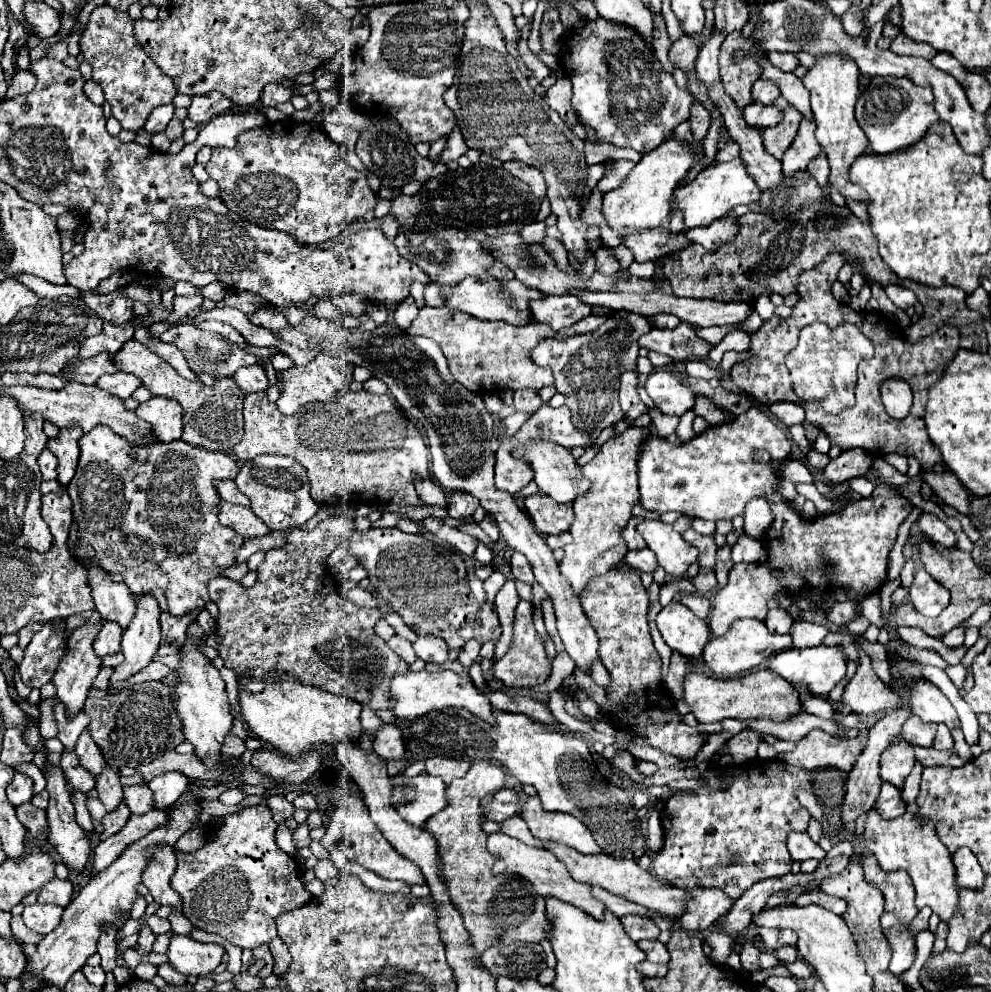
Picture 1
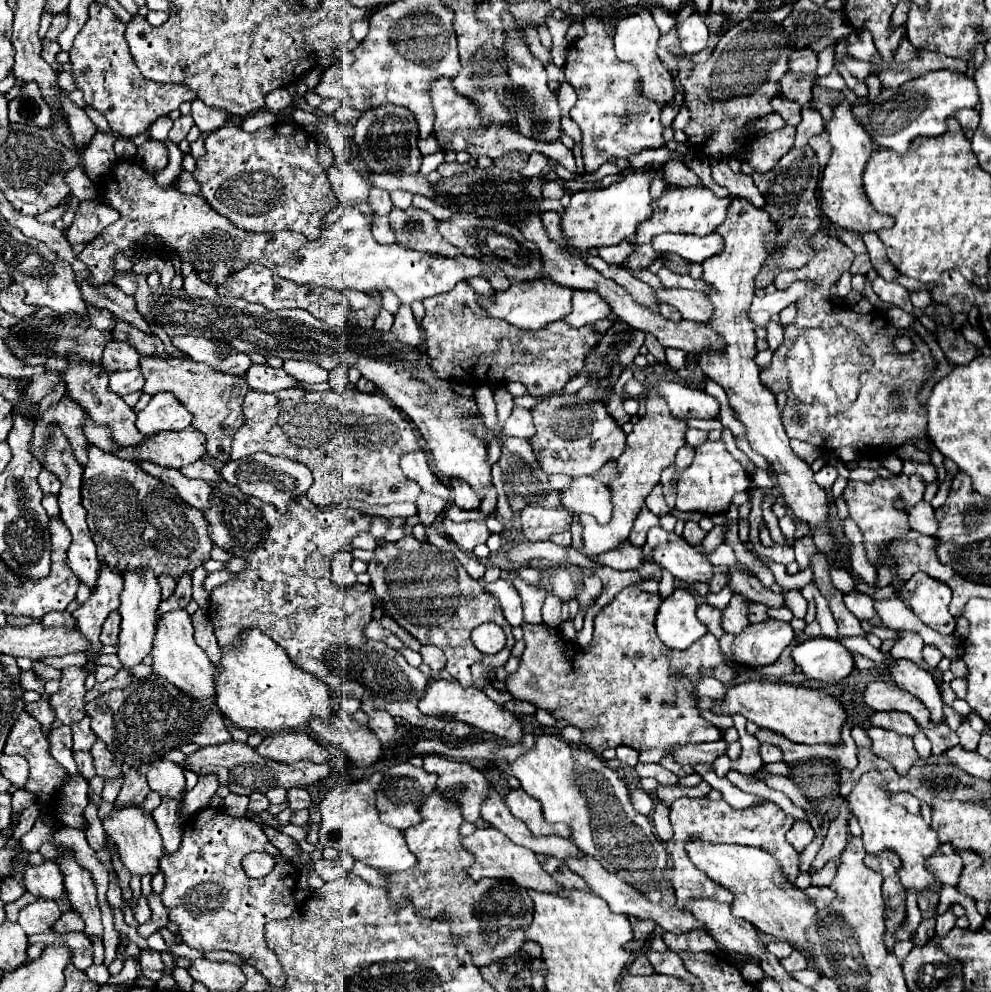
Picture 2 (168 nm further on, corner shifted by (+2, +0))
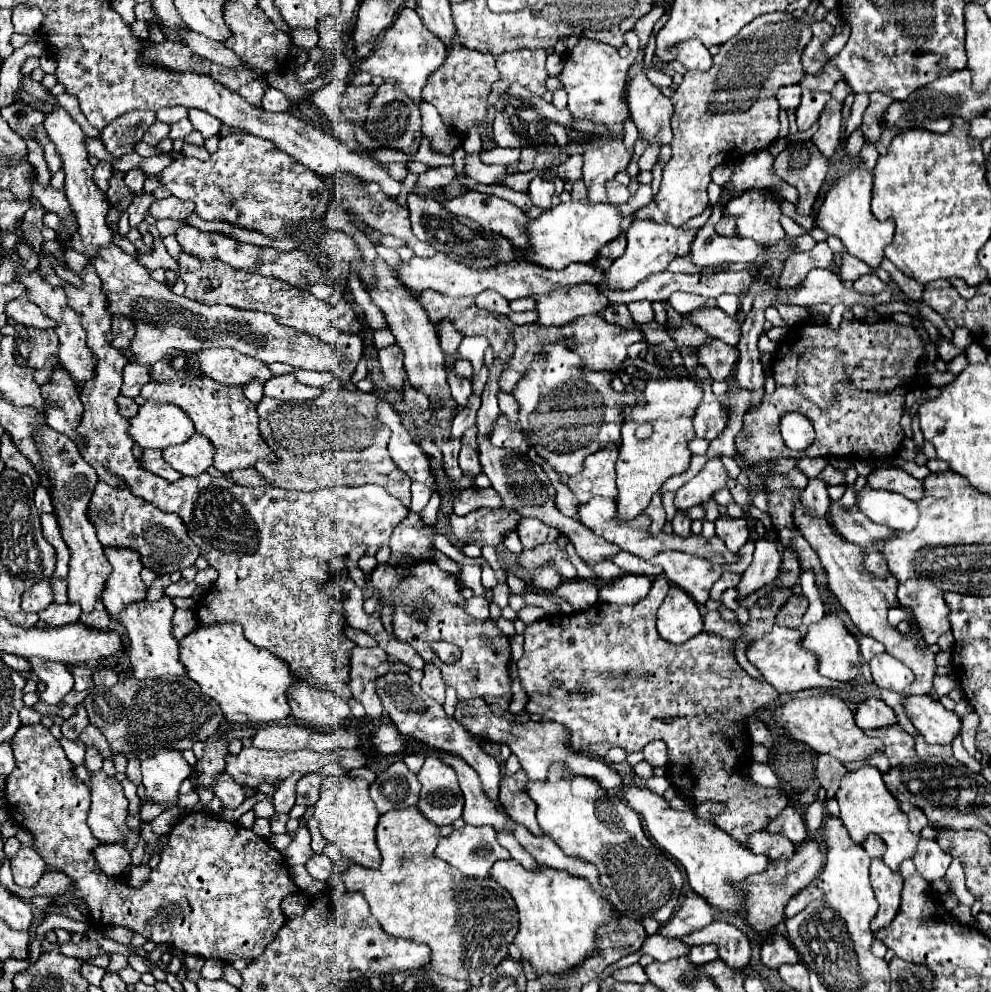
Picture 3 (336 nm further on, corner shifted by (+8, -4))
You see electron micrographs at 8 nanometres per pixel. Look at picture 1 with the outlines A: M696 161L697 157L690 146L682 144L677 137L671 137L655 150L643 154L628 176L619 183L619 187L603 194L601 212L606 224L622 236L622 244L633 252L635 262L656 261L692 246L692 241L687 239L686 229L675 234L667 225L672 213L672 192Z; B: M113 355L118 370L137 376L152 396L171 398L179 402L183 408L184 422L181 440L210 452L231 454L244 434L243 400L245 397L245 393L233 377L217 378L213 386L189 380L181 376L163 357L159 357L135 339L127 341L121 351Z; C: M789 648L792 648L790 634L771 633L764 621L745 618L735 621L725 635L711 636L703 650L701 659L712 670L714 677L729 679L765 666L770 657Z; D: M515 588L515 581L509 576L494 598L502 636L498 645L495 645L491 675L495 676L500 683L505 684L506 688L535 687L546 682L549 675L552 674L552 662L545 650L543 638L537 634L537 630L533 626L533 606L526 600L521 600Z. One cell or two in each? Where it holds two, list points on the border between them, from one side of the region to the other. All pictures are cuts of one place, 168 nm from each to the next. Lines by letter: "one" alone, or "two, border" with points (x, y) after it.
A: two, border (666, 226), (650, 227), (646, 230), (621, 235)
B: one
C: one
D: two, border (520, 599), (514, 609), (511, 643), (507, 650), (493, 663)

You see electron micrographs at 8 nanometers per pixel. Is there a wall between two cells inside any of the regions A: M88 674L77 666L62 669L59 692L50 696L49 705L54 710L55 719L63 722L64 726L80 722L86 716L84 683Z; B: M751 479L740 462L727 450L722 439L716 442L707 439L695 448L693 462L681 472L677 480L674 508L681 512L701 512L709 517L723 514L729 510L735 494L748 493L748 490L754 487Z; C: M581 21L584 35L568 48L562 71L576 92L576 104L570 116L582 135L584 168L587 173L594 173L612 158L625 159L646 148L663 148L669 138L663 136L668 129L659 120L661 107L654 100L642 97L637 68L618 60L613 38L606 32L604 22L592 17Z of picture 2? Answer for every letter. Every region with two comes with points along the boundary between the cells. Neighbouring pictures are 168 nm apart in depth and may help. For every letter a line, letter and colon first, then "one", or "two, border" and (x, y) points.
A: one
B: one
C: one

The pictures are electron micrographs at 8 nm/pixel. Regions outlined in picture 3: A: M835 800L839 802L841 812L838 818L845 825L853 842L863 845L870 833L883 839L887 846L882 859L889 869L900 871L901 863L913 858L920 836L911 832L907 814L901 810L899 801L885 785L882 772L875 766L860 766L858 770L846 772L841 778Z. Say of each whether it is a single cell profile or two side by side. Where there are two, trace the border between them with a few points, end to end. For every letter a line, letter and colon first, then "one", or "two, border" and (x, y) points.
A: one

